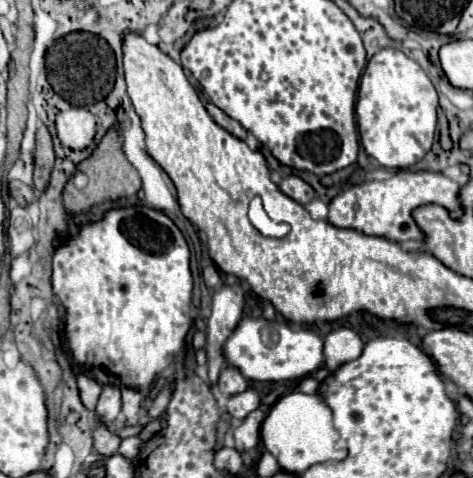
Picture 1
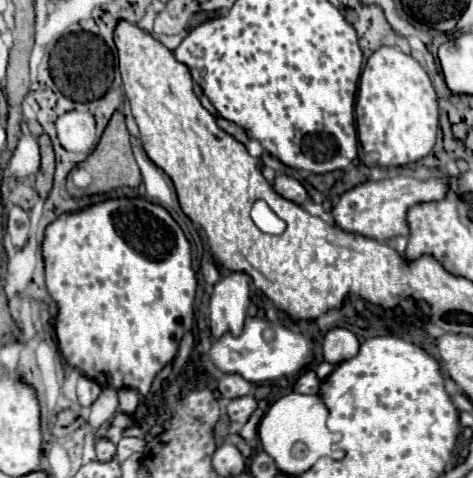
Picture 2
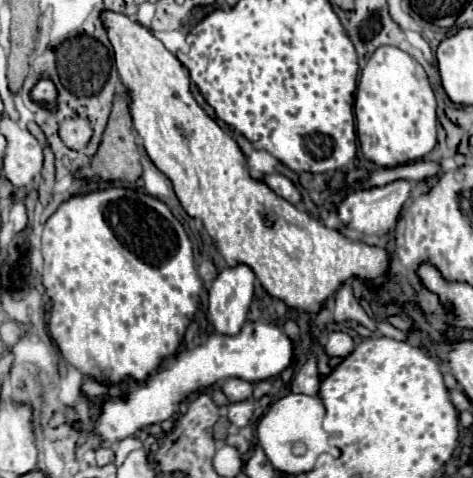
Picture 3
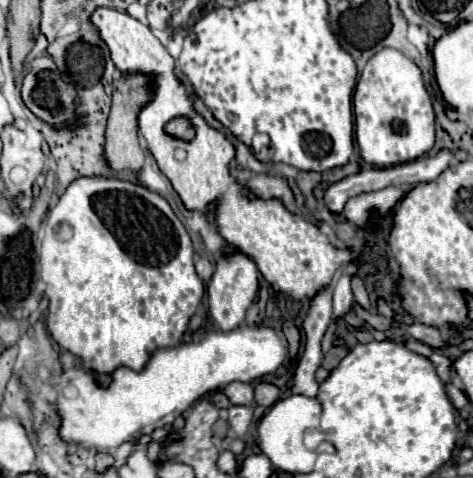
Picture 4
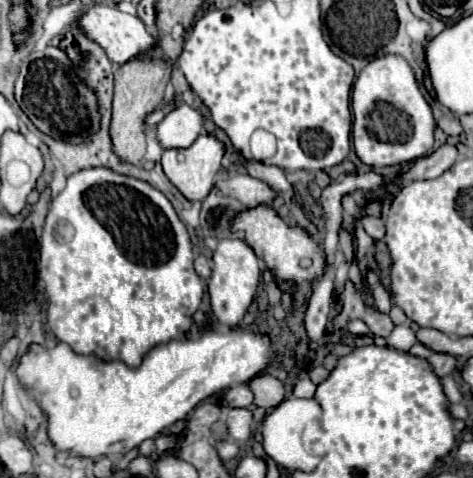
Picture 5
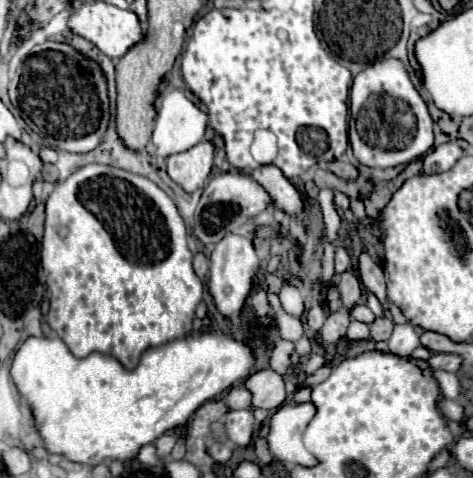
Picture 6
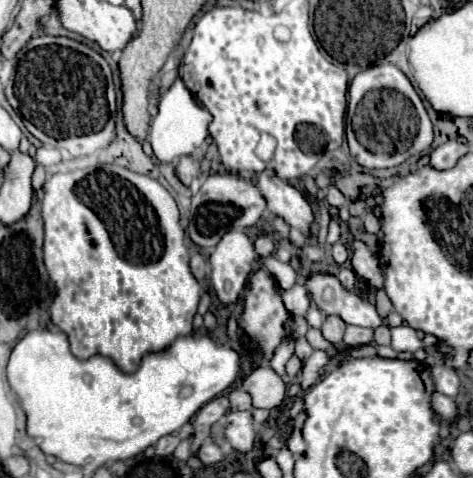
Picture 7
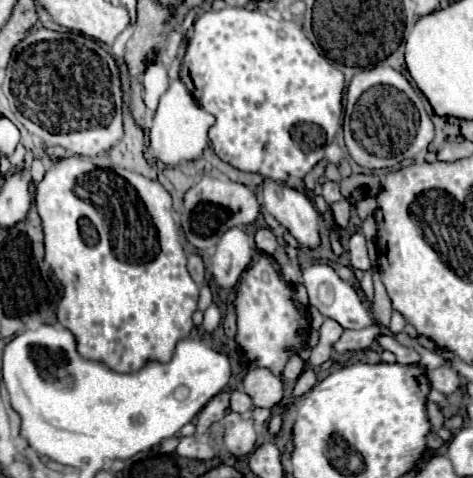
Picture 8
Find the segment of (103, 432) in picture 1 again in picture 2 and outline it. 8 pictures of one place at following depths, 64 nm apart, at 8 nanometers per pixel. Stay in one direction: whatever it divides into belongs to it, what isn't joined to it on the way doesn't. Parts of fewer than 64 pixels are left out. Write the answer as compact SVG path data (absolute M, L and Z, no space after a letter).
M100 438L96 442L96 458L98 460L112 460L116 454L116 444L108 438Z

